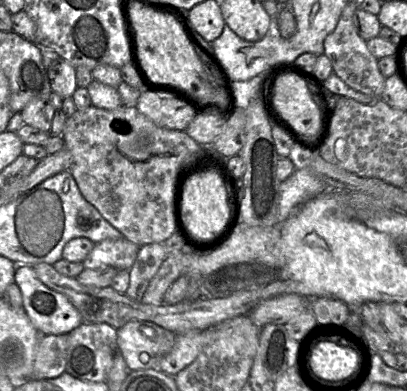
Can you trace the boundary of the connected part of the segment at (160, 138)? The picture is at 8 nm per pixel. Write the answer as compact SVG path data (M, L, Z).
M89 106L85 109L76 110L76 112L68 117L65 122L62 137L65 142L65 148L72 155L72 163L70 166L70 173L72 174L78 189L84 198L92 204L115 229L122 233L124 237L120 239L105 239L96 244L86 259L83 261L86 269L102 269L106 267L113 267L118 270L129 271L133 266L140 246L151 243L163 243L175 233L174 217L173 217L173 199L177 183L182 174L193 164L203 159L218 159L222 164L228 158L222 158L221 154L214 149L208 149L196 143L185 131L170 130L162 128L153 123L150 119L144 116L136 107L119 107L115 110L99 109L94 106Z

